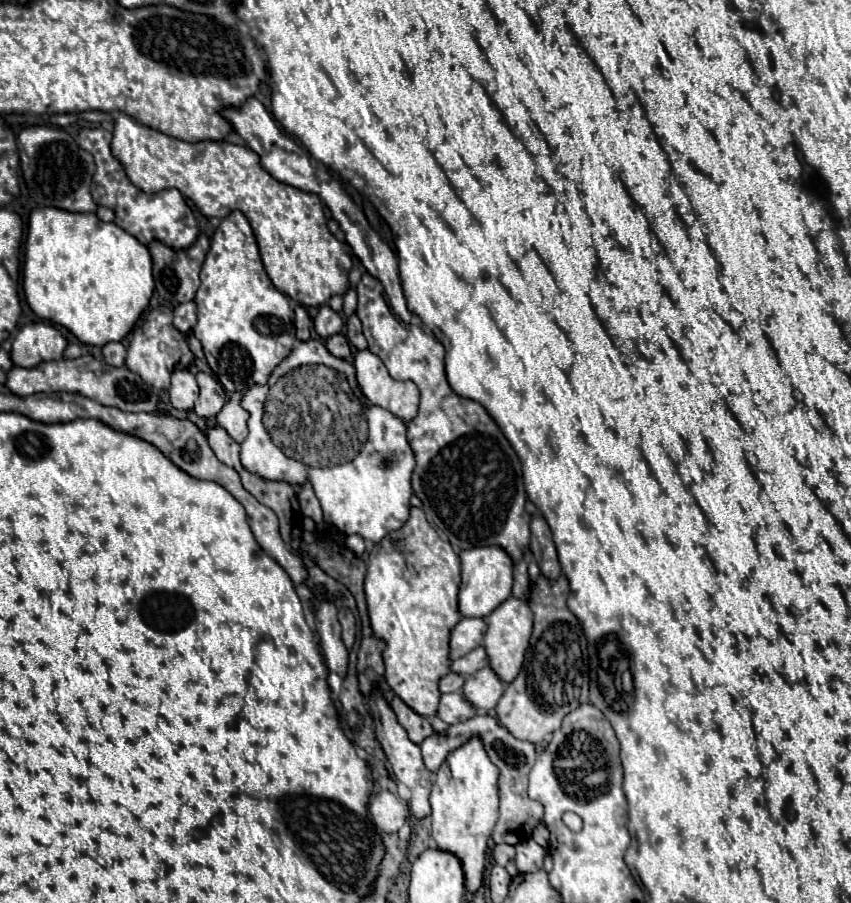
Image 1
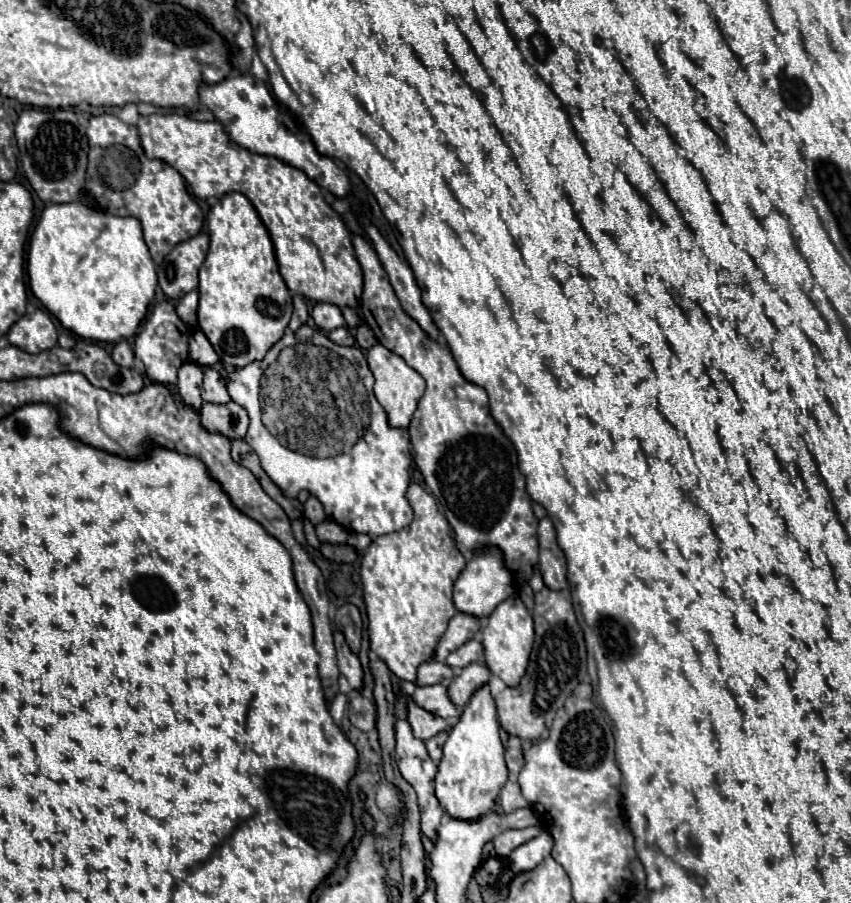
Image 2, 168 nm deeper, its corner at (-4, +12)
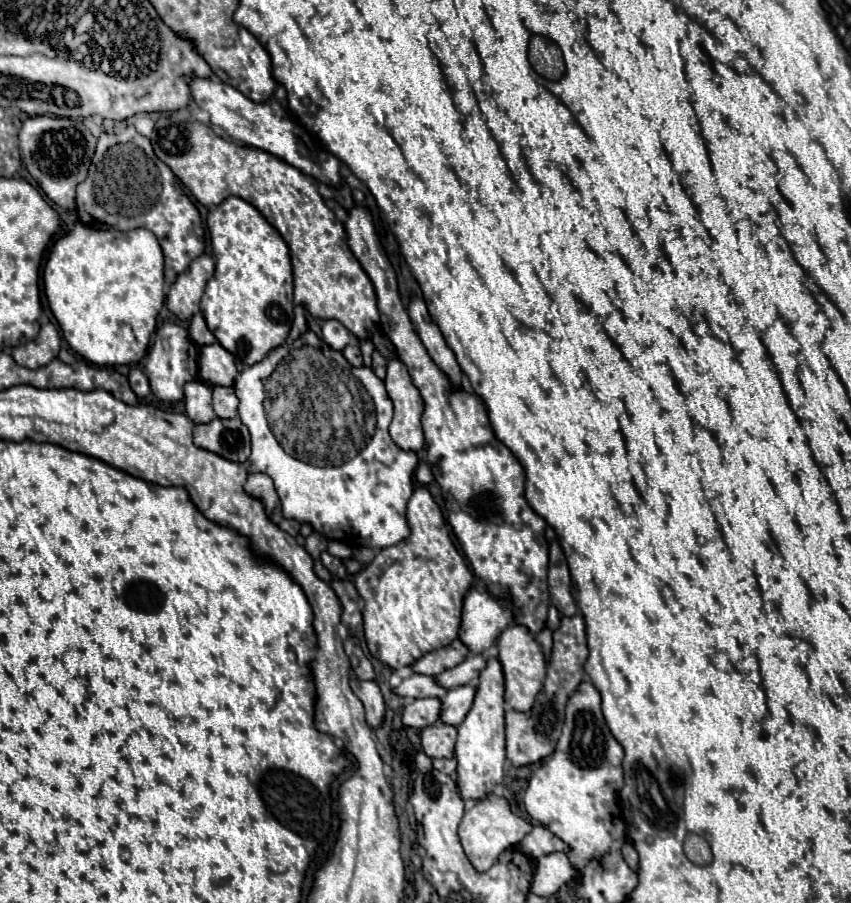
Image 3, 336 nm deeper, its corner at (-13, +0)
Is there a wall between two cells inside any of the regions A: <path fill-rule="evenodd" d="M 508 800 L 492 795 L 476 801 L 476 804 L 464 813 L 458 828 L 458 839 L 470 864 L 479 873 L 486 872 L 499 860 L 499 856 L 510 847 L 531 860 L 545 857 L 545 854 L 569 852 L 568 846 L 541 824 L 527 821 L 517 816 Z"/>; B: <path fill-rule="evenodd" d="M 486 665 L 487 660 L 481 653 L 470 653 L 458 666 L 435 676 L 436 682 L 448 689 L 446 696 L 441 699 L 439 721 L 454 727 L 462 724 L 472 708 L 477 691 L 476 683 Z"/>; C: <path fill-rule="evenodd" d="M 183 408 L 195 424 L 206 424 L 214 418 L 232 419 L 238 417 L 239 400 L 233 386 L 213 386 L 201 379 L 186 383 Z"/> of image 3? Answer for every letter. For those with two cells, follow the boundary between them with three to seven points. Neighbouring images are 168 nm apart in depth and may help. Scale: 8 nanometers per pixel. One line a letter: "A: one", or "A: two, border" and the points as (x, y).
A: two, border (534, 824), (525, 836), (515, 847)
B: two, border (475, 684), (465, 683), (448, 689)
C: two, border (211, 387), (210, 397), (216, 417)

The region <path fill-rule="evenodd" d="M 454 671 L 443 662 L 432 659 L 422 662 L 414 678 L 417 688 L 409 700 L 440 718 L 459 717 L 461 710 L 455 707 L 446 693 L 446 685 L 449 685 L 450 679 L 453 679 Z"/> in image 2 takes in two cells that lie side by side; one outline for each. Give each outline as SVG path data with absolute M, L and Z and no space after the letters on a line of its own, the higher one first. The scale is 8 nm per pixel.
M431 659L419 665L417 675L414 678L414 684L415 686L449 685L450 679L453 679L454 671L447 664Z
M446 685L417 686L409 700L415 702L421 709L427 710L431 714L436 714L440 718L447 719L461 715L461 710L449 700L449 696L446 693Z

